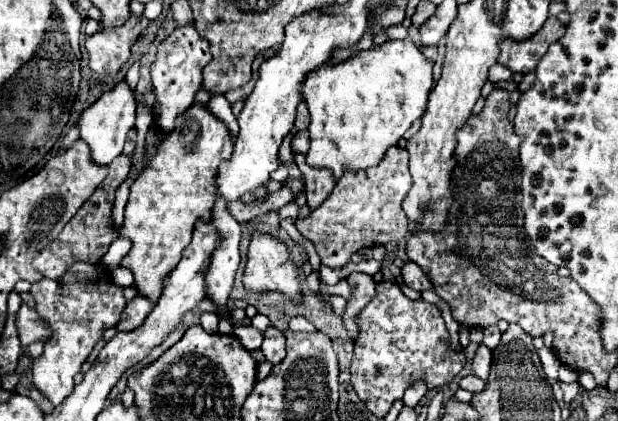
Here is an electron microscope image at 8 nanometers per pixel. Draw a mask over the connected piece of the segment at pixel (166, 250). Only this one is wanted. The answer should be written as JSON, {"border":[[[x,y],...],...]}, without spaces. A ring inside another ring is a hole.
{"border":[[[204,106],[188,108],[178,120],[174,132],[156,140],[148,132],[146,150],[150,164],[130,186],[130,198],[124,208],[124,222],[120,234],[132,242],[130,252],[120,266],[132,270],[134,288],[150,302],[158,302],[164,278],[176,268],[180,250],[184,250],[198,220],[208,220],[216,198],[216,174],[220,162],[232,154],[232,138],[224,122],[214,118]],[[152,148],[152,150],[148,150]]]}

